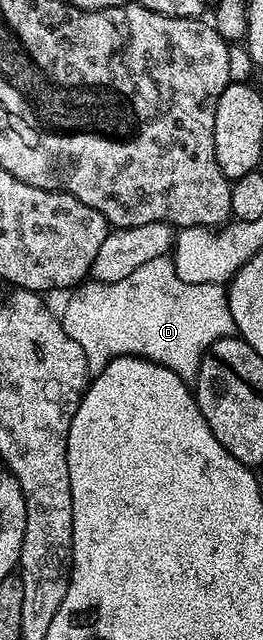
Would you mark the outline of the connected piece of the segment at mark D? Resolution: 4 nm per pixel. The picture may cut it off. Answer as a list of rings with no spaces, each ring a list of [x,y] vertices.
[[[168,255],[150,259],[150,263],[138,267],[138,271],[126,275],[126,279],[118,279],[116,283],[85,280],[72,295],[64,305],[64,313],[62,312],[64,330],[70,339],[74,339],[74,343],[78,343],[78,347],[82,347],[88,372],[92,375],[101,373],[111,361],[119,357],[144,357],[162,367],[170,367],[174,375],[192,383],[198,375],[204,352],[218,339],[236,333],[234,315],[230,315],[227,288],[214,283],[182,283],[174,271],[172,258]]]

